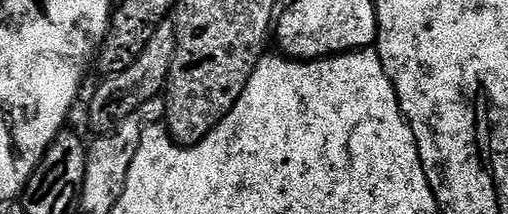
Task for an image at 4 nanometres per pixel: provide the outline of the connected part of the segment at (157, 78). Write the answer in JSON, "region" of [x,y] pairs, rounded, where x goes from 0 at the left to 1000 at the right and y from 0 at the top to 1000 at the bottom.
{"region":[[[335,93],[321,98],[291,210],[252,327],[226,355],[213,355],[205,397],[179,453],[179,565],[197,584],[197,607],[217,612],[236,584],[262,519],[270,519],[287,472],[323,430],[329,355],[337,327],[337,280],[344,234],[344,126]]]}

